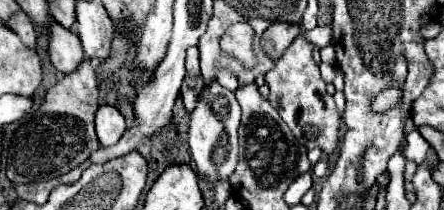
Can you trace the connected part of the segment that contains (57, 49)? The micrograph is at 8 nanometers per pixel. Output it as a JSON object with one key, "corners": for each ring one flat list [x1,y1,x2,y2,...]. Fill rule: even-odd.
{"corners":[[60,23,50,25,50,61,62,73,72,73,84,57,82,43,72,29,64,29]]}

